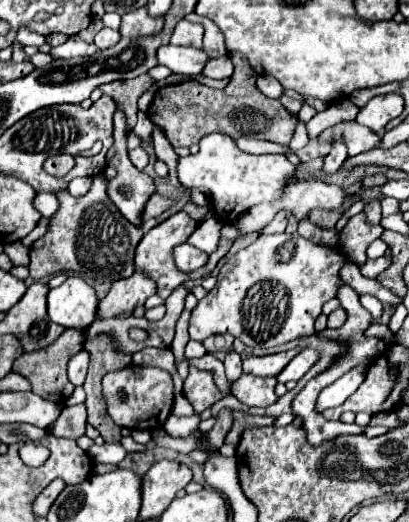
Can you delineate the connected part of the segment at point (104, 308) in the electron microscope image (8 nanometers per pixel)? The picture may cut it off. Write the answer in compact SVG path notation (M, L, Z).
M134 273L128 279L120 279L112 285L108 295L100 299L96 319L110 319L120 315L130 315L138 305L156 293L156 285L152 279L146 279L142 273Z

